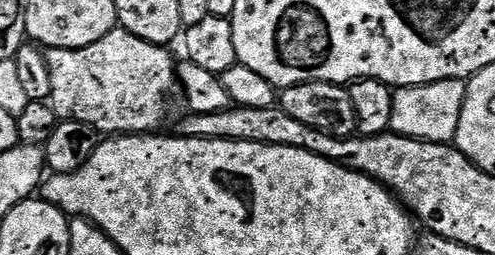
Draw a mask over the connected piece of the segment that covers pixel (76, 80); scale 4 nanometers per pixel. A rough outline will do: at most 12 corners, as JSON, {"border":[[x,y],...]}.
{"border":[[120,28],[49,50],[58,119],[152,134],[177,62]]}

